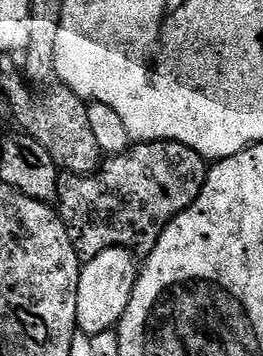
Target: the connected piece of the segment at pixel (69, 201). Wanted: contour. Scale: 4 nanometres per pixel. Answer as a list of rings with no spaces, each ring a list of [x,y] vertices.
[[[147,141],[134,144],[125,153],[109,157],[96,173],[62,172],[61,178],[59,179],[59,187],[57,188],[56,204],[59,206],[62,223],[65,224],[67,231],[73,236],[75,251],[83,259],[94,257],[108,249],[127,249],[134,255],[147,255],[153,250],[155,243],[159,243],[159,239],[163,235],[165,228],[167,228],[180,213],[187,211],[187,207],[191,207],[191,203],[195,203],[195,199],[199,199],[199,195],[203,191],[203,183],[207,179],[208,174],[209,165],[205,158],[198,155],[195,151],[191,151],[191,147],[183,147],[174,141]]]

